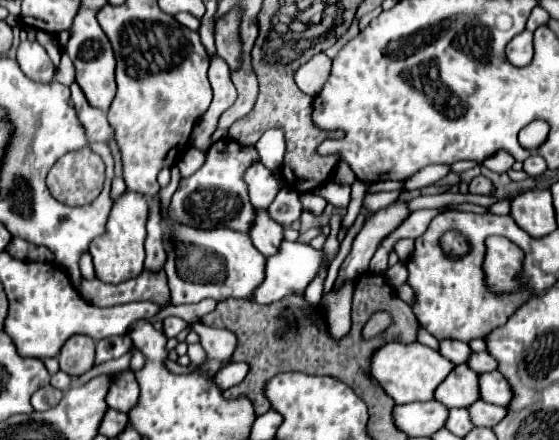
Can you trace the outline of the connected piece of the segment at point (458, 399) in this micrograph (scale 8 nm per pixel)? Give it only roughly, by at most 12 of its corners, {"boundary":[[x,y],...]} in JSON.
{"boundary":[[457,366],[435,392],[447,408],[481,400],[477,372]]}

